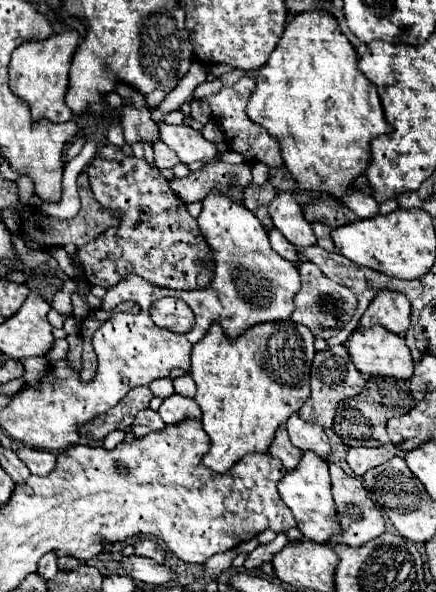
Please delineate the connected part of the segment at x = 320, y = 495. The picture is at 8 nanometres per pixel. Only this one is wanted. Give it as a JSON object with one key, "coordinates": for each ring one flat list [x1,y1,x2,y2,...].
{"coordinates":[[303,452,297,468,293,468,293,472,285,472,285,476,279,480,279,496,291,508,303,538,323,544,323,542,329,542,329,538,341,530,335,518,337,514,335,502,331,498,329,468,327,468,327,462,321,460,315,452]]}

